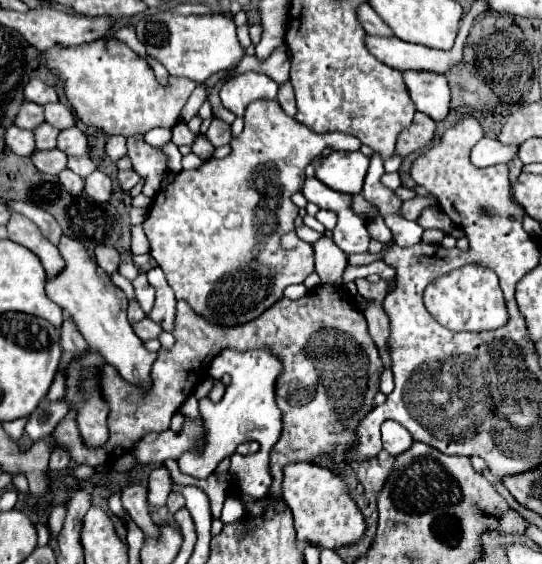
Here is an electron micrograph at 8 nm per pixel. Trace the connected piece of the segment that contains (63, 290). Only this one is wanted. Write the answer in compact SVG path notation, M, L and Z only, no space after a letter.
M61 236L57 248L65 260L65 268L47 282L47 296L63 308L65 316L77 322L77 328L81 328L81 334L85 336L91 350L101 352L105 360L113 364L127 382L147 390L151 386L149 374L153 362L157 360L157 352L149 352L129 326L125 316L129 302L123 290L111 282L109 274L99 268L99 264L91 258L85 246L81 246L77 240Z

